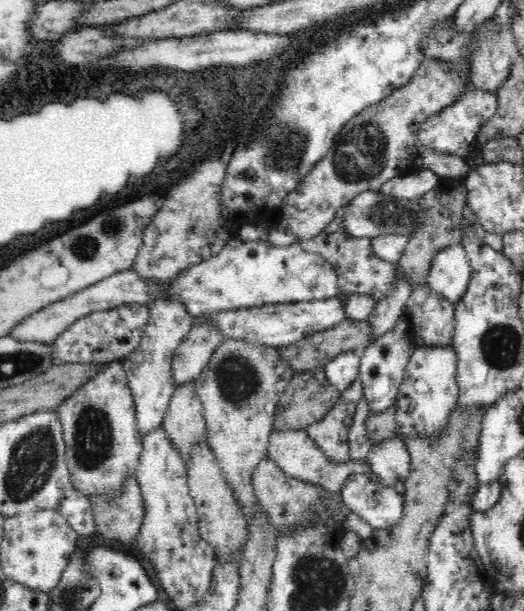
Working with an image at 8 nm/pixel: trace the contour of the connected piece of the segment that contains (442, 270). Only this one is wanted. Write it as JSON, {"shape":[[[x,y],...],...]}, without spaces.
{"shape":[[[461,243],[453,244],[434,256],[427,284],[432,292],[456,304],[466,292],[471,272],[465,248]]]}

